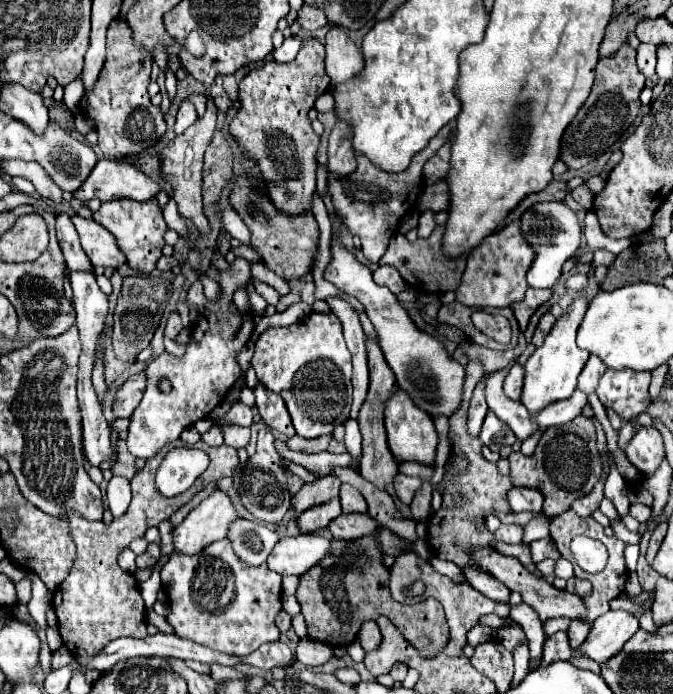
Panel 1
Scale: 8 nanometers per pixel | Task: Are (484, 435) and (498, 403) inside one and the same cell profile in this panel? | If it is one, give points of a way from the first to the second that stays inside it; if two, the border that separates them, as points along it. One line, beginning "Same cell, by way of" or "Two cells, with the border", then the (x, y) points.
Two cells, with the border (489, 410), (495, 413), (501, 421), (509, 425), (513, 430), (514, 436), (517, 436), (517, 440)

